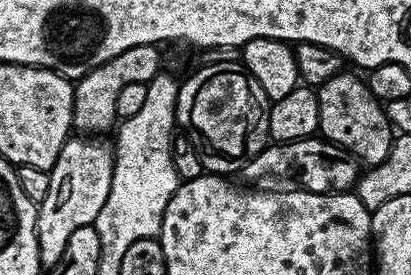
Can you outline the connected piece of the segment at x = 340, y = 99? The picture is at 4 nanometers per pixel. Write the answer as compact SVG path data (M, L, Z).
M351 71L339 72L330 82L319 85L316 97L318 98L318 118L320 119L319 135L332 144L337 144L340 148L345 148L350 155L356 157L357 161L368 166L381 164L390 154L392 141L394 139L394 127L385 112L385 105L376 99L367 83L356 76L351 76Z

